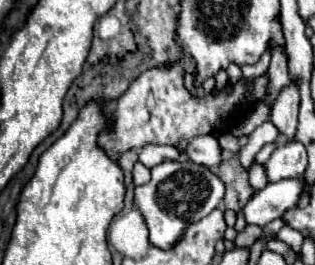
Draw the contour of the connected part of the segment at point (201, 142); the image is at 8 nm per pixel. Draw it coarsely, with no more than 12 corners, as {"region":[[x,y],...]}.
{"region":[[199,136],[187,146],[195,164],[219,166],[221,146],[215,136]]}

